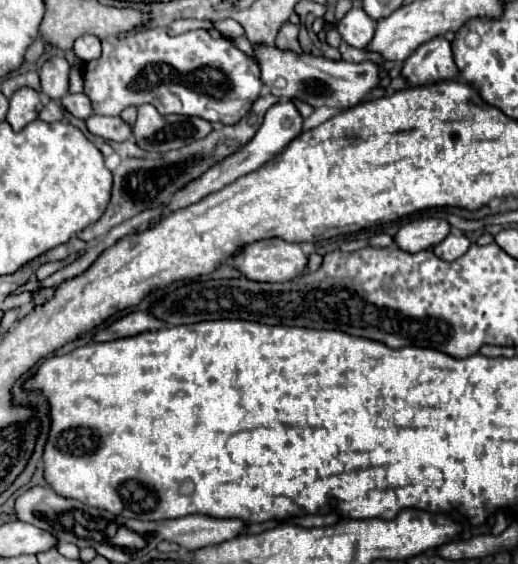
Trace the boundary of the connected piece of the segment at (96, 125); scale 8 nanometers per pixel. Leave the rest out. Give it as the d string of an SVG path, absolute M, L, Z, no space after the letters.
M92 115L86 121L88 131L106 139L106 141L128 141L132 137L132 125L122 121L120 117L104 117Z

